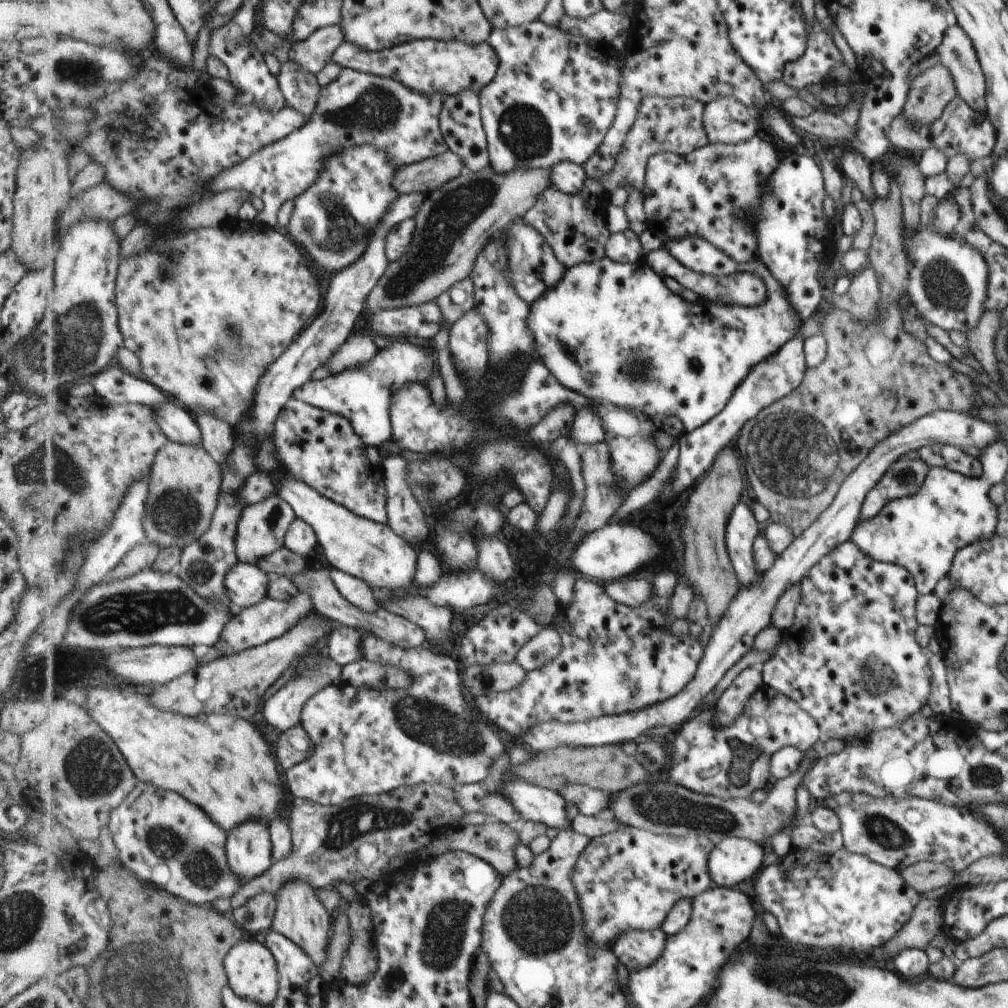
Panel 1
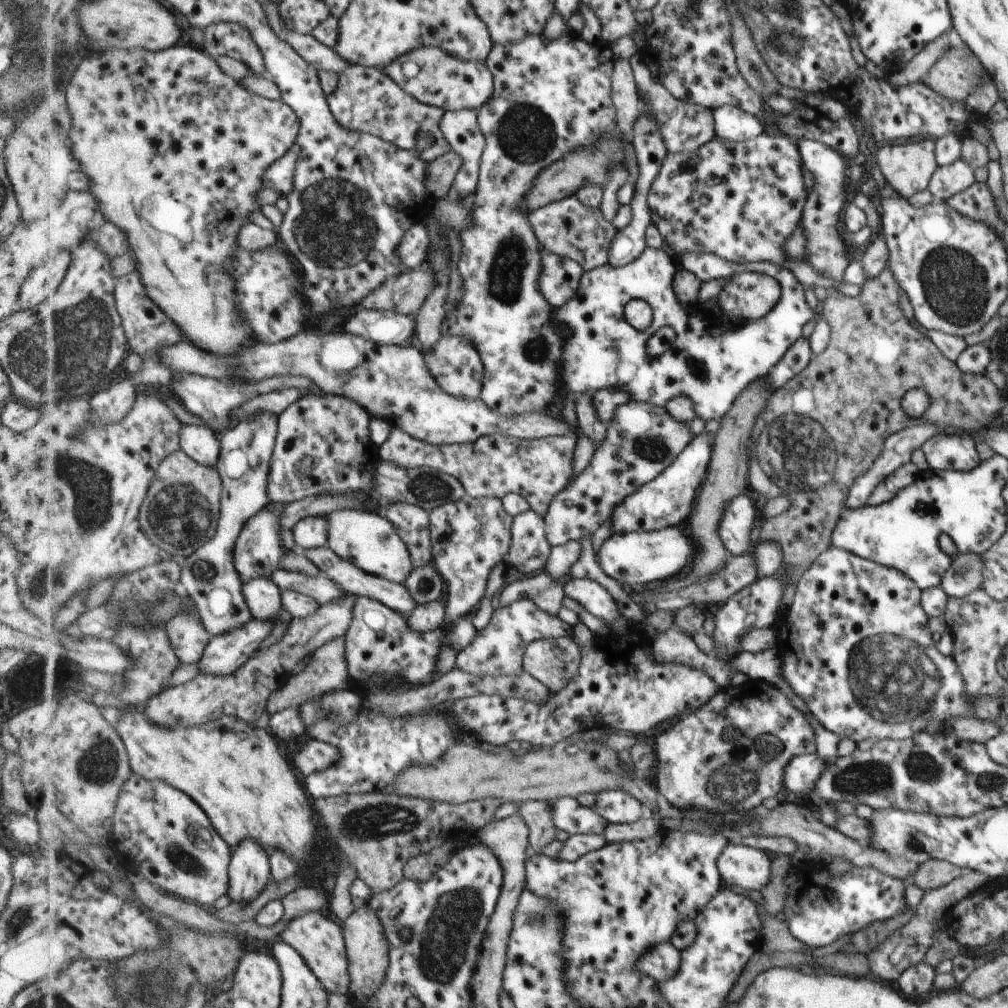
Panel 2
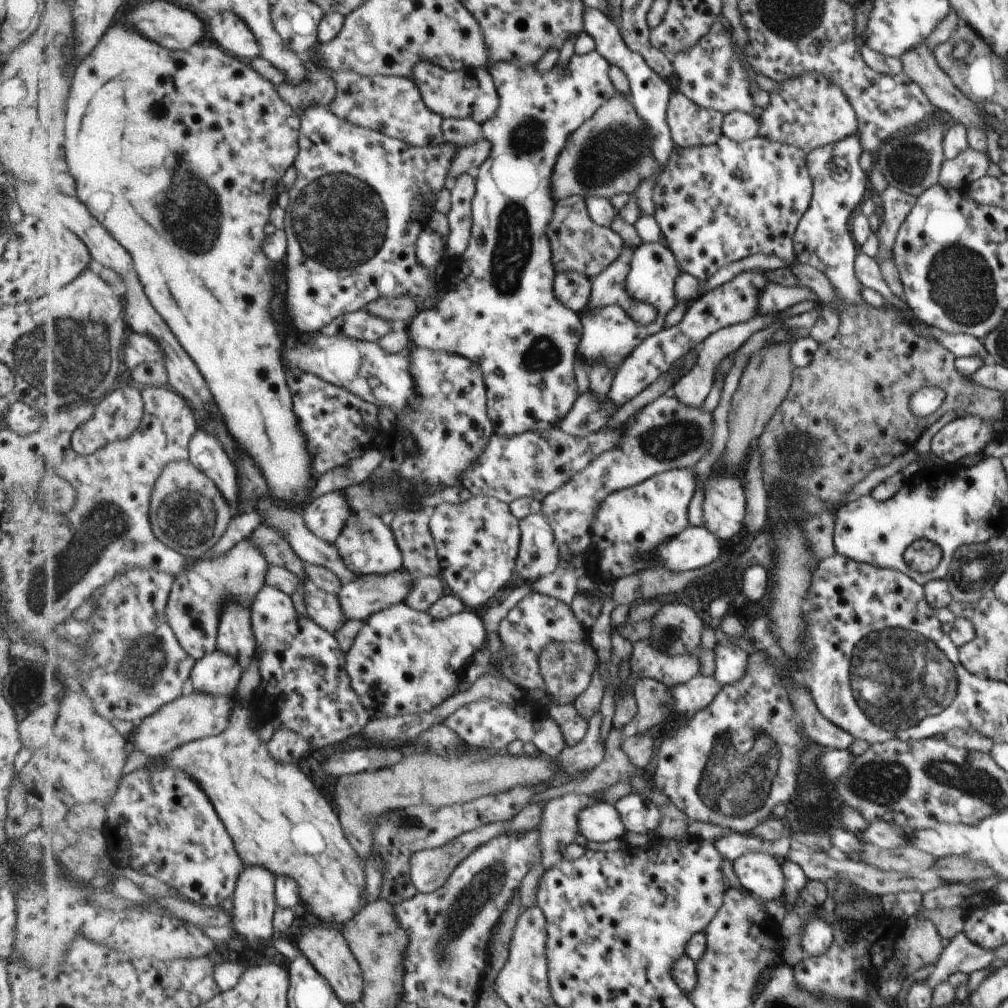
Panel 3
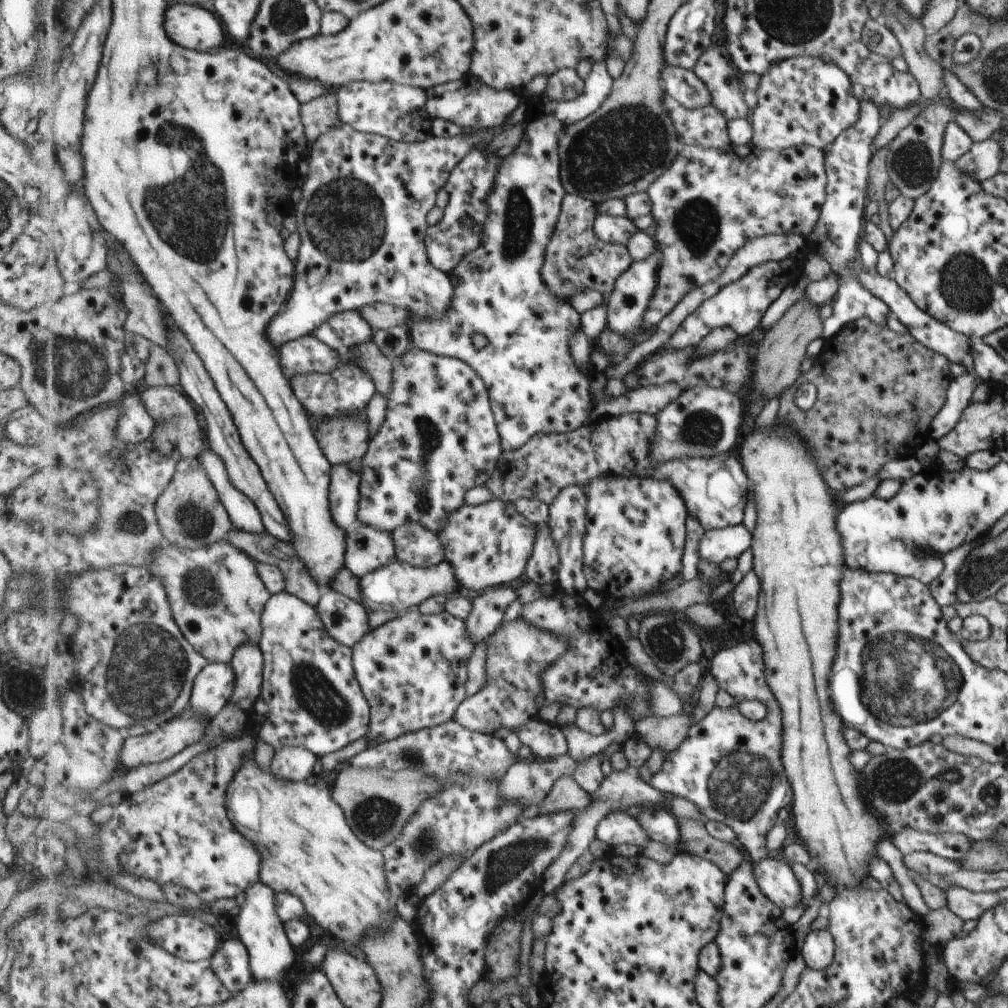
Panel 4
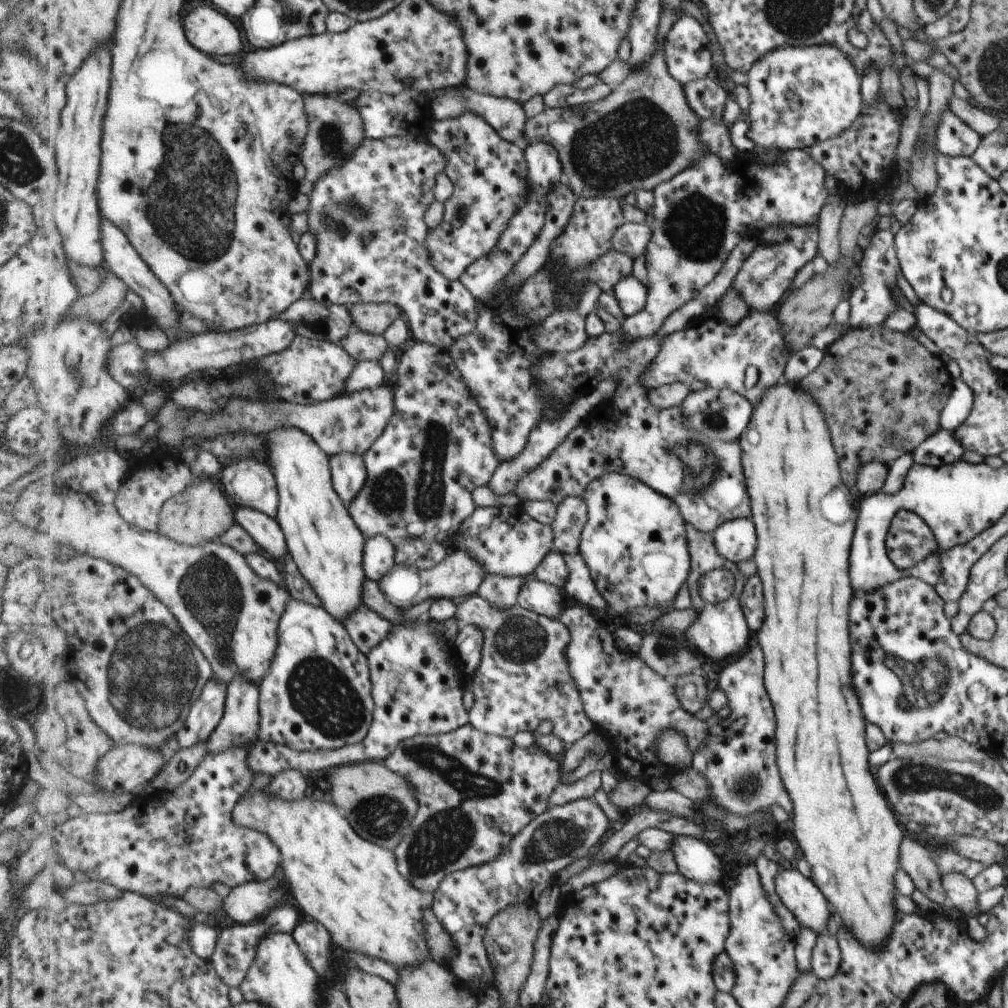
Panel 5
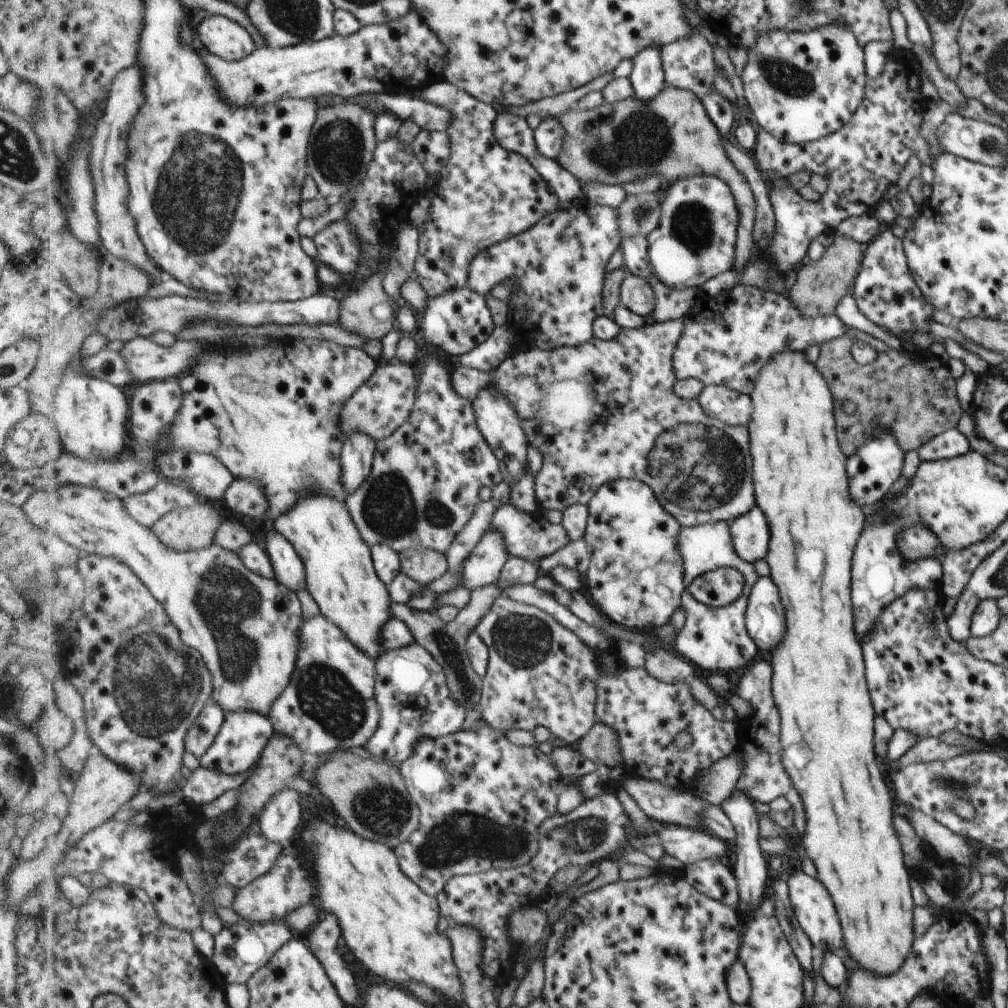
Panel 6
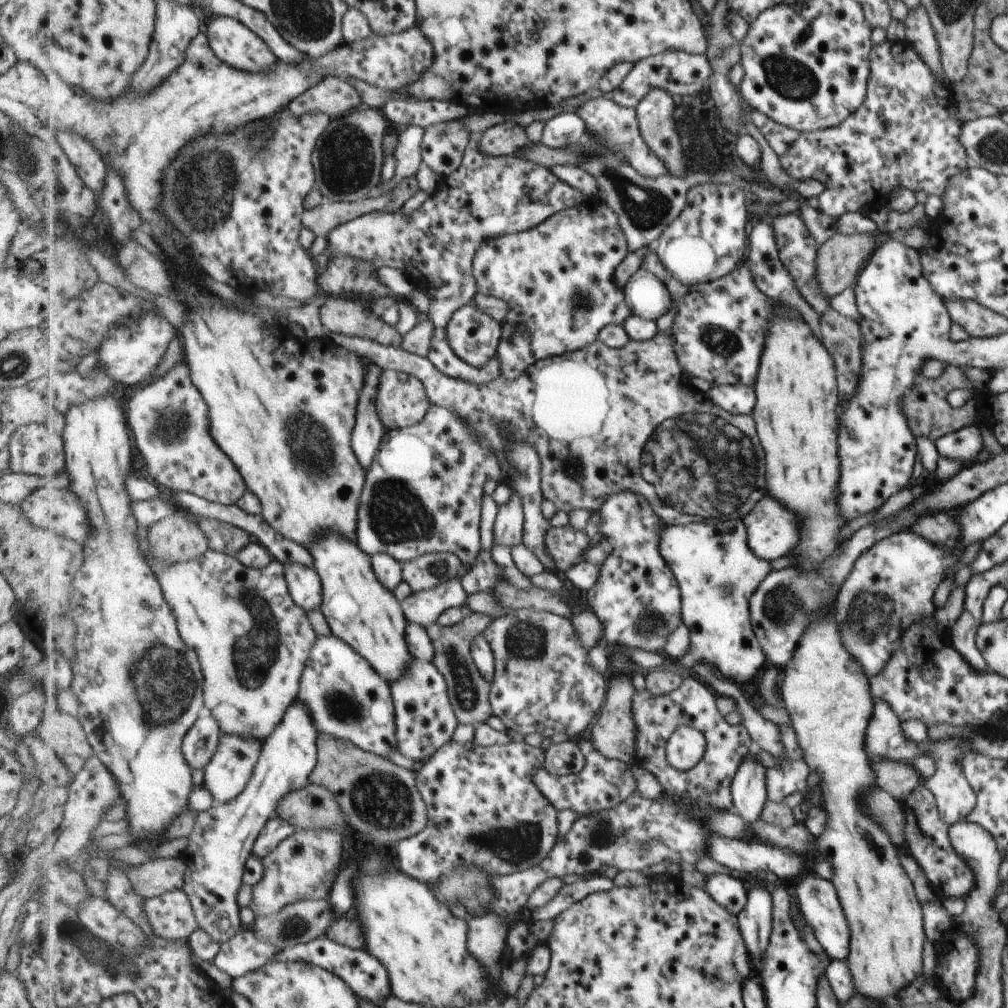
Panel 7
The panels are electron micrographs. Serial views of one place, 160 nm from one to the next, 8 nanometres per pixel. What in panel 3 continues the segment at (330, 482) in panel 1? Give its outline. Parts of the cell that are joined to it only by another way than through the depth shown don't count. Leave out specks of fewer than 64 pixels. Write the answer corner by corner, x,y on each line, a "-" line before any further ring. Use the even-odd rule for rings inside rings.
289,367
287,376
297,416
301,418
303,432
308,438
314,462
313,478
347,464
351,458
359,458
367,449
376,448
377,430
381,426
380,408
376,404
301,367

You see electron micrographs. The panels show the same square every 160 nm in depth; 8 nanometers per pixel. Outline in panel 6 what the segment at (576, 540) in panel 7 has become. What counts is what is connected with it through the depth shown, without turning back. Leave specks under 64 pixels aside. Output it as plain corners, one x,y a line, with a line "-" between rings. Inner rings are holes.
511,502
497,507
492,527
505,533
506,543
513,557
521,557
534,563
537,563
544,556
566,552
569,542
572,541
563,523
553,524
541,513
532,515
531,513
521,512

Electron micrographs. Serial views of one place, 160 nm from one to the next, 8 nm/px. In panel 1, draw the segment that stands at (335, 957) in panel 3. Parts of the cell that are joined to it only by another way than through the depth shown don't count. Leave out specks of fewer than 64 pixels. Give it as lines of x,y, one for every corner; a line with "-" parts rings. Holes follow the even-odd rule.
293,880
287,883
276,896
278,907
271,931
278,932
302,946
311,956
313,962
319,967
329,958
329,942
331,942
332,920
335,916
329,916
321,900
317,898
315,889
305,881

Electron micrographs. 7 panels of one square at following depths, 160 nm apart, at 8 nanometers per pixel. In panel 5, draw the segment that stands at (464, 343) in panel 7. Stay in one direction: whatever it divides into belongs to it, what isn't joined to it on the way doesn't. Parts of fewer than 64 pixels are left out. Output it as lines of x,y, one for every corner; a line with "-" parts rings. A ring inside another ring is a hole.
365,137
353,159
350,159
345,165
329,171
329,174
326,174
316,184
314,191
309,195
312,201
307,214
310,216
311,232
318,236
318,255
310,263
312,284
309,292
311,292
312,297
315,297
316,301
321,301
326,305
333,303
335,305
345,305
346,307
356,305
357,303
396,304
408,315
408,324
416,341
438,346
443,351
448,351
461,337
475,333
480,317
480,303
477,302
477,297
460,280
454,281
441,274
441,271
438,271
432,265
427,248
430,228
425,222
424,216
428,212
429,206
435,201
435,196
433,196
435,178
437,178
437,174
439,173
443,172
445,174
447,166
448,160
444,157
440,148
429,141
408,141
403,137
385,137
384,139

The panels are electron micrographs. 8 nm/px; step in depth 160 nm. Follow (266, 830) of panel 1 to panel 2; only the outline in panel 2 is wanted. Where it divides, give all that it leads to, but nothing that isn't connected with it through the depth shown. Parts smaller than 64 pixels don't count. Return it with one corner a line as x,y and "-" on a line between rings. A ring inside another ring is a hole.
245,839
233,849
229,870
227,894
238,903
257,900
272,881
270,854
255,839

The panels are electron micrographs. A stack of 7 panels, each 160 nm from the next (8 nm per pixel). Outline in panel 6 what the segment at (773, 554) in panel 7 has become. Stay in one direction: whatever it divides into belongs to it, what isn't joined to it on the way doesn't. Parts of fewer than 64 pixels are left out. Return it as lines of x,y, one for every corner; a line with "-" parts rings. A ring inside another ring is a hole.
753,506
747,514
737,517
735,521
729,522
729,528
732,545
742,559
753,563
765,558
769,530
767,530
765,516
757,506

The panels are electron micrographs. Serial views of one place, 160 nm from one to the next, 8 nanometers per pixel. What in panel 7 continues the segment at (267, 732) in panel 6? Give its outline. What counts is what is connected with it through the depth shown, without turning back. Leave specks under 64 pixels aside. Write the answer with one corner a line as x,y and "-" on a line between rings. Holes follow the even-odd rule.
223,734
220,739
218,752
215,754
213,761
204,770
204,786
211,790
215,803
226,804
232,802
245,790
263,750
263,741
255,741
248,737
247,739
236,735

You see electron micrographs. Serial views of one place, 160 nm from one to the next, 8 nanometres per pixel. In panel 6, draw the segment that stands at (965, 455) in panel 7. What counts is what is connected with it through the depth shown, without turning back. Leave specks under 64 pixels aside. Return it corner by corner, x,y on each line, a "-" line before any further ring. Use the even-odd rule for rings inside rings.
953,429
929,439
917,452
922,461
934,461
959,456
969,450
971,449
965,436

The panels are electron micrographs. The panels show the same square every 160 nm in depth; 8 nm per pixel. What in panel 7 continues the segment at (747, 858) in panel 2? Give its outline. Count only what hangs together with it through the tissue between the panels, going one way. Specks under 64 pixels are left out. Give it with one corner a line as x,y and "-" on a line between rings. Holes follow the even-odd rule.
802,876
798,882
794,884
792,894
799,902
799,908
805,922
811,927
815,939
820,943
826,957
829,960
846,961
848,950
851,947
849,942
849,930
847,930
847,922
843,916
843,910
839,906
837,894
833,884
821,878
813,878
813,876

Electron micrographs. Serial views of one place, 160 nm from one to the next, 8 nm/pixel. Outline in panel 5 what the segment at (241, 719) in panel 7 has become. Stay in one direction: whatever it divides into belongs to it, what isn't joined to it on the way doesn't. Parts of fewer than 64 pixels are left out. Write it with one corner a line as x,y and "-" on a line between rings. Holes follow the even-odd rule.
115,447
95,452
97,454
91,454
91,451
81,454
76,452
55,475
48,473
29,483
16,498
11,510
13,518
24,527
35,529
48,537
56,536
61,544
70,546
78,553
108,560
137,575
172,610
181,628
212,662
217,680
229,688
235,677
244,675
260,686
270,673
279,649
280,622
292,600
292,594
285,586
261,578
249,566
245,555
219,540
194,547
178,543
158,530
146,531
127,522
116,507
116,498
119,487
127,478
129,460
121,458

